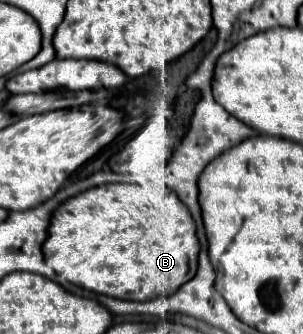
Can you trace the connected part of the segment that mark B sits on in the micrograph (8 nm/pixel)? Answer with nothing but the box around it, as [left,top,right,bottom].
[42,183,200,301]

